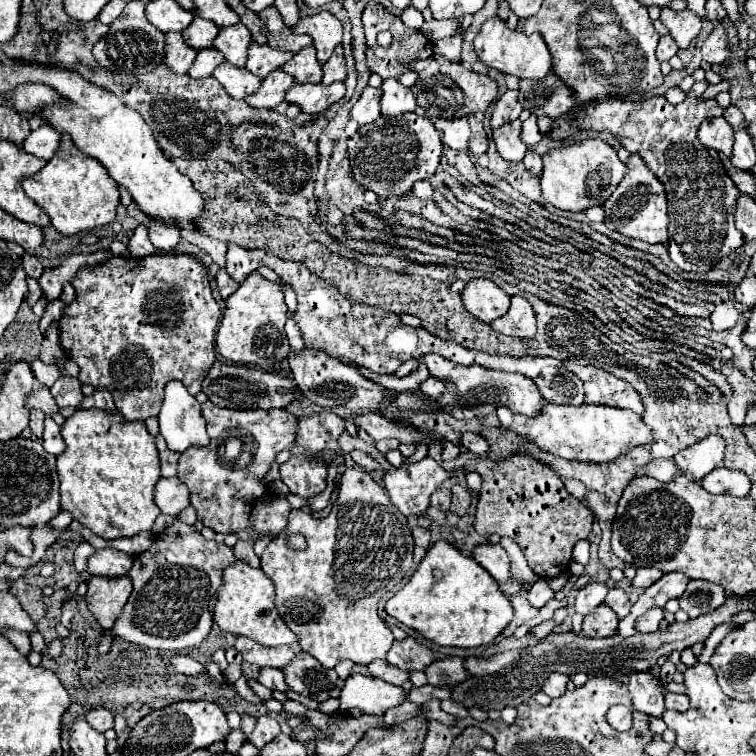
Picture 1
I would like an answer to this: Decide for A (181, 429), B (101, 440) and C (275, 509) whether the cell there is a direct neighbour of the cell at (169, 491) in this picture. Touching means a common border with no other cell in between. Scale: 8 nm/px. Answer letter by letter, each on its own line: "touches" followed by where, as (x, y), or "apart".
A: apart
B: touches (154, 496)
C: touches (186, 487)

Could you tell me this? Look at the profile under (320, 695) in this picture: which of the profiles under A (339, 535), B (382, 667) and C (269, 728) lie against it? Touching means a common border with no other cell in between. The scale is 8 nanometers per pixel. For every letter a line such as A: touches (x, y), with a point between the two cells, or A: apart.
A: touches (317, 659)
B: apart
C: apart

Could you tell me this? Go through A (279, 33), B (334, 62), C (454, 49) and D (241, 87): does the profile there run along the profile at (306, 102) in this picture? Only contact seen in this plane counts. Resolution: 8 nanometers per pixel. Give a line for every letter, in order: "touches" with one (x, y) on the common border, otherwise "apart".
A: apart
B: touches (332, 82)
C: apart
D: apart

